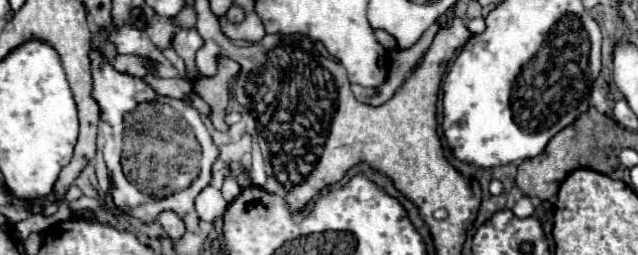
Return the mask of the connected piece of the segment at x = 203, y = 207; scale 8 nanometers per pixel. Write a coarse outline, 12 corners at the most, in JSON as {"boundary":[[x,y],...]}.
{"boundary":[[214,186],[196,196],[196,212],[204,222],[224,216],[228,202]]}

